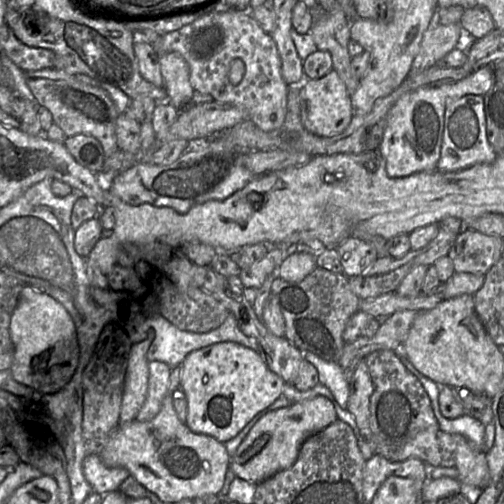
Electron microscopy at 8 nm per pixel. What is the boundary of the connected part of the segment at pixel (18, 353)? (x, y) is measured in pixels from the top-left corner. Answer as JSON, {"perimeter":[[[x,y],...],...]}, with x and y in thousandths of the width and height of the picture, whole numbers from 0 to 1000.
{"perimeter":[[[46,565],[18,657],[28,687],[20,728],[26,750],[63,770],[71,784],[113,778],[141,748],[157,710],[151,651],[129,611],[85,577]]]}

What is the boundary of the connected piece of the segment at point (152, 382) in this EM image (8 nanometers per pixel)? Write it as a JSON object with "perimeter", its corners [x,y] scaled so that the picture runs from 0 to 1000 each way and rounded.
{"perimeter":[[[321,716],[294,720],[296,748],[290,792],[278,810],[270,835],[294,835],[306,829],[319,812],[331,780],[339,730]]]}

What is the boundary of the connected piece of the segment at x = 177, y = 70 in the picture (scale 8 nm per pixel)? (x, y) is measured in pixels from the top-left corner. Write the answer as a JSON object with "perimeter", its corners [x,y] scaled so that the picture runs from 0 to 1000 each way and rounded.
{"perimeter":[[[337,103],[313,109],[313,121],[331,188],[329,200],[351,218],[375,210],[385,179],[377,167],[375,133],[367,119],[355,107]]]}

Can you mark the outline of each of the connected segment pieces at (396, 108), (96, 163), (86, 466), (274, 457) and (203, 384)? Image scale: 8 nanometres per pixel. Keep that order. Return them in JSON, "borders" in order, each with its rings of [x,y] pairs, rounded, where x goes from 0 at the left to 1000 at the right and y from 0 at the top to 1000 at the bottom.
{"borders":[[[[960,131],[903,167],[833,173],[796,190],[768,226],[760,276],[750,302],[766,321],[774,353],[796,353],[829,341],[867,335],[879,278],[881,224],[893,196],[923,188],[960,190],[982,165],[978,131]]],[[[169,266],[131,272],[125,286],[147,317],[181,341],[196,347],[208,308],[194,278]]],[[[173,903],[165,917],[165,938],[187,976],[208,982],[232,974],[258,942],[248,929],[218,929],[204,921],[196,903]]],[[[643,786],[577,800],[518,827],[458,905],[454,931],[466,944],[512,960],[546,938],[577,927],[599,879],[669,833],[665,812]]],[[[460,677],[385,694],[361,716],[355,770],[371,798],[369,843],[440,879],[468,865],[520,812],[558,782],[563,754],[542,738],[512,696]]]]}

